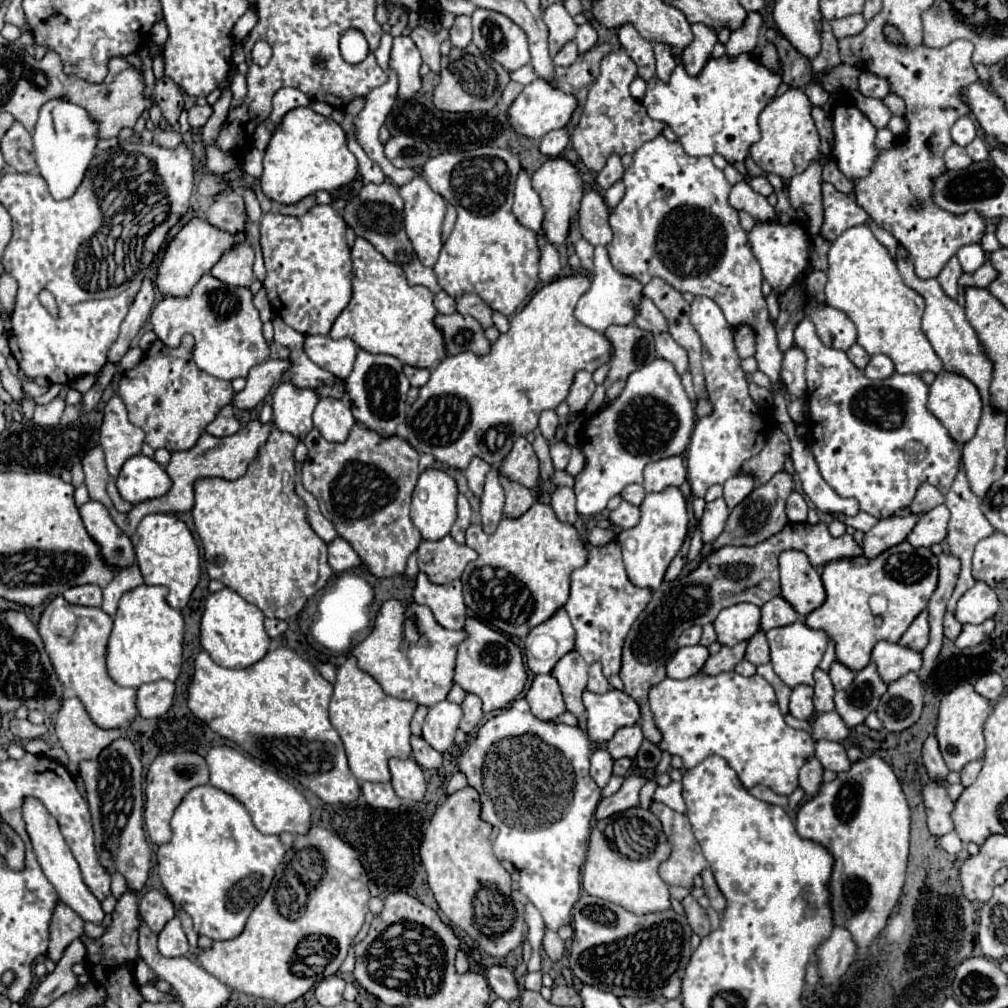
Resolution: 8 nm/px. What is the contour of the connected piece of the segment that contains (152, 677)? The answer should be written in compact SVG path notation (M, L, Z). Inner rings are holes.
M142 584L124 592L118 602L114 628L106 648L106 668L118 686L138 688L146 682L176 680L182 664L184 620L178 610L166 602L166 586Z

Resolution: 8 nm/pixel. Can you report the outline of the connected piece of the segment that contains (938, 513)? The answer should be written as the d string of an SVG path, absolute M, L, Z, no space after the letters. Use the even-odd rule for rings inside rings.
M944 504L932 508L930 512L926 512L918 524L912 528L912 532L906 536L906 540L914 546L932 546L936 542L942 542L946 538L946 528L948 528L948 520L950 520L950 512Z

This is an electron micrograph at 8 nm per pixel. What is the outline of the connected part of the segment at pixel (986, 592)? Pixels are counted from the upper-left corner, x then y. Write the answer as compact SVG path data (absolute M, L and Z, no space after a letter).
M976 582L956 604L954 618L966 624L982 624L986 618L992 618L1000 608L996 592L984 582Z

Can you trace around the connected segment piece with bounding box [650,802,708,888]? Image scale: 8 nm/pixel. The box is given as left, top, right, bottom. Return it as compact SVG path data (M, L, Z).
M652 802L650 812L662 822L664 834L672 844L672 854L660 864L662 880L666 884L692 888L694 876L708 868L708 860L702 856L702 848L694 838L688 816L674 812L662 802Z

